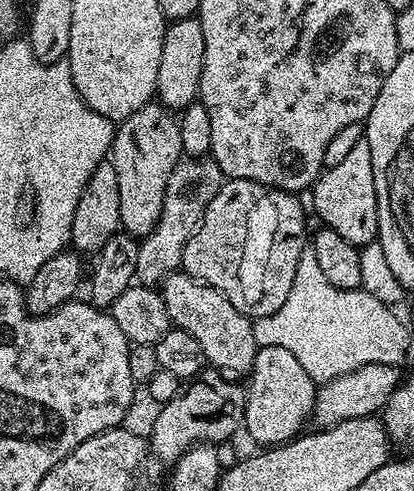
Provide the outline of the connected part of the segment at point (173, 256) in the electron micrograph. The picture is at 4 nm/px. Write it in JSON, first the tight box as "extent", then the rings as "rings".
{"extent":[135,159,224,288],"rings":[[[180,159],[173,174],[169,174],[169,182],[165,186],[165,202],[161,202],[161,218],[157,218],[157,226],[153,226],[151,233],[138,241],[135,280],[142,287],[155,288],[162,285],[163,279],[170,272],[180,271],[185,246],[195,229],[199,227],[209,202],[217,198],[217,190],[221,190],[224,179],[224,174],[215,160]]]}

